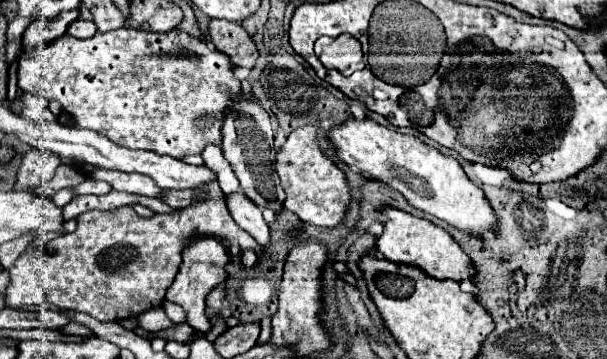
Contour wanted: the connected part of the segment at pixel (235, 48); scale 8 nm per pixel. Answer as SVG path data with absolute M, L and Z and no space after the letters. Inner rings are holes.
M210 19L208 31L210 31L210 41L214 43L214 47L226 53L234 65L248 67L248 69L254 67L258 59L258 51L254 41L250 39L250 35L244 31L240 23Z

